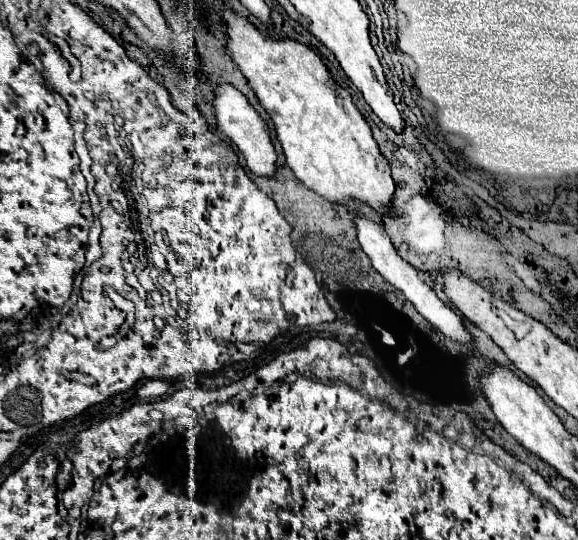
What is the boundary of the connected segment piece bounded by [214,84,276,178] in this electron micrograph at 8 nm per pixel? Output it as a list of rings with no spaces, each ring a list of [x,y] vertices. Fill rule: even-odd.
[[[220,84],[220,86],[216,86],[214,108],[216,108],[218,128],[238,146],[238,150],[242,152],[242,156],[246,160],[248,170],[252,174],[256,174],[256,176],[272,178],[274,172],[276,172],[276,150],[274,150],[272,140],[270,140],[270,134],[268,134],[268,124],[250,106],[250,102],[246,100],[246,96],[242,92],[238,92],[230,84]]]

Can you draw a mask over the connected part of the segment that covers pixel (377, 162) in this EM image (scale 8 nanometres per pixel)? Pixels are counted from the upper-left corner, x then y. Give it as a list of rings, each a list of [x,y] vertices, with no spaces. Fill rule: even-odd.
[[[224,12],[224,20],[228,28],[226,48],[234,58],[234,62],[240,66],[240,70],[244,72],[248,84],[256,92],[266,112],[270,114],[272,122],[276,124],[276,134],[286,154],[286,164],[292,168],[296,178],[302,184],[306,184],[312,192],[330,200],[332,204],[346,204],[348,200],[360,200],[380,216],[388,216],[388,212],[392,212],[392,200],[396,190],[396,184],[390,174],[390,164],[380,154],[378,144],[372,138],[370,126],[354,106],[350,94],[332,80],[320,56],[294,40],[264,36],[256,26],[252,26],[246,18],[234,12]]]

